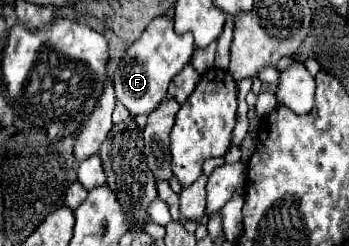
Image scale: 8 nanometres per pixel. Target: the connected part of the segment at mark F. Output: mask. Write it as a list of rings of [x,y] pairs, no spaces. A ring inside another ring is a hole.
[[[168,16],[154,18],[142,36],[130,44],[120,60],[114,76],[112,86],[116,90],[116,98],[130,110],[132,116],[136,114],[150,114],[160,106],[166,98],[170,80],[190,62],[194,52],[194,38],[192,34],[176,34],[172,20]]]

